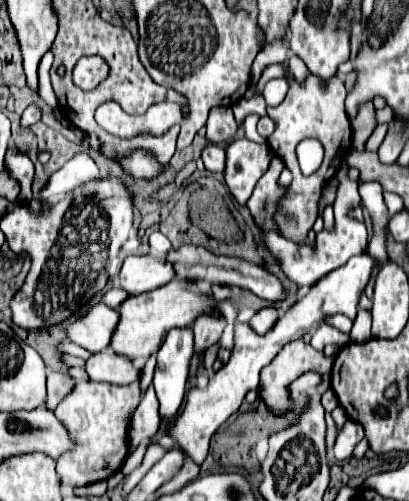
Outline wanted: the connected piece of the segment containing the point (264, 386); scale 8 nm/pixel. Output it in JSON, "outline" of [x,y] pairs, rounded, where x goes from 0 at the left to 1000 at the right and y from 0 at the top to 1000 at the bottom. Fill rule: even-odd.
{"outline":[[[731,681],[702,685],[682,709],[638,741],[638,792],[672,820],[711,816],[702,768],[751,741],[804,741],[814,717],[770,701],[760,689]]]}

